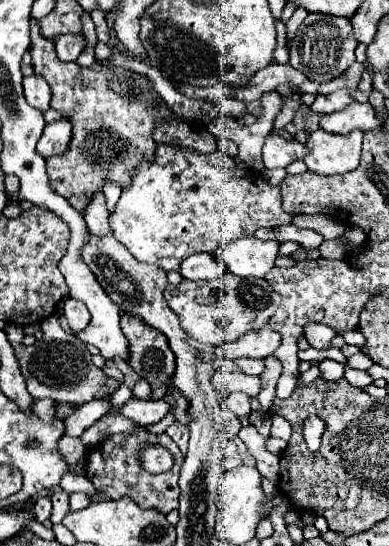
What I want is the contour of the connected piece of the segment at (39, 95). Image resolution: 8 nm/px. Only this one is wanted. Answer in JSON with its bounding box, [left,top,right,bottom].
[24,74,50,112]

